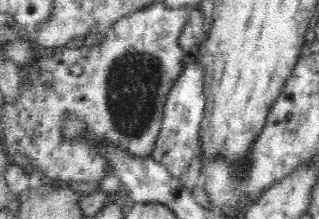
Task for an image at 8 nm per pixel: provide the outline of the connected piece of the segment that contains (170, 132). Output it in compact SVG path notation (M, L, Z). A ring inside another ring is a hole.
M197 60L195 63L186 64L177 78L178 81L172 86L166 98L162 112L161 130L150 156L154 161L164 164L170 174L180 178L192 159L200 153L200 125L206 107L204 66Z

